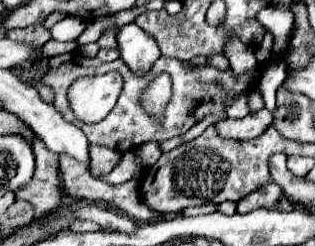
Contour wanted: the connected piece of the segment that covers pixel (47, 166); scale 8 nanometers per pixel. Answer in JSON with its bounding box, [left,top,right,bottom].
[16,135,62,219]

